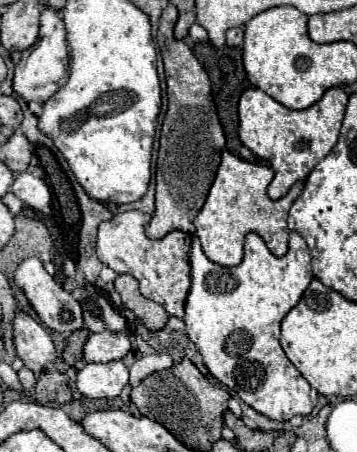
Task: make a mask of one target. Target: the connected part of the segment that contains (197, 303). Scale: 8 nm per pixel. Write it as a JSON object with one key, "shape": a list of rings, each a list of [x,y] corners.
{"shape":[[[291,231],[289,251],[283,257],[275,257],[265,241],[257,233],[249,233],[245,239],[245,257],[235,267],[223,267],[209,261],[201,249],[197,235],[193,235],[193,245],[189,249],[191,263],[191,289],[185,303],[185,333],[197,345],[205,367],[209,373],[229,387],[241,401],[253,407],[257,413],[271,417],[275,421],[289,421],[293,415],[309,415],[313,411],[313,401],[309,397],[307,379],[293,367],[279,345],[279,323],[283,317],[299,303],[303,291],[309,287],[313,279],[311,271],[311,255],[305,239]]]}

